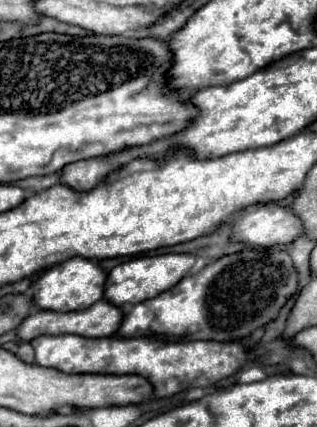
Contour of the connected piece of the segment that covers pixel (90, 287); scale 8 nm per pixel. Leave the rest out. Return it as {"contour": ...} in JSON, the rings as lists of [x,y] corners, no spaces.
{"contour":[[[72,257],[52,269],[48,269],[36,283],[34,283],[34,303],[40,309],[48,311],[76,311],[76,309],[88,309],[96,301],[104,297],[104,285],[106,285],[108,273],[94,261],[84,257]]]}

